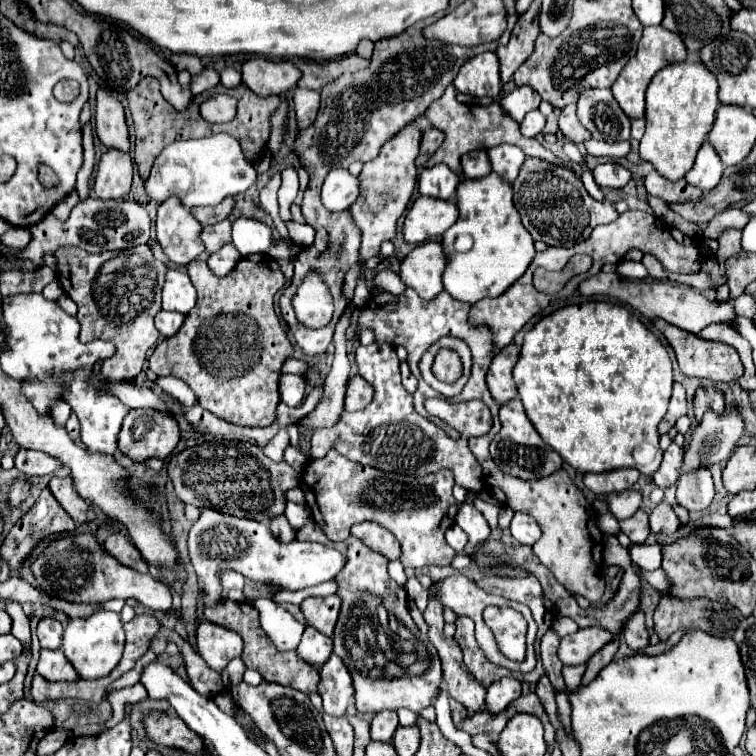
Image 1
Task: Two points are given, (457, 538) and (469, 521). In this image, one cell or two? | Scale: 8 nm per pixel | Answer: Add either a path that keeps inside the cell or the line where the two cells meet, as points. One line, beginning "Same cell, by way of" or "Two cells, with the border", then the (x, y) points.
Two cells, with the border (455, 524), (459, 525), (468, 534), (468, 544), (466, 546), (466, 549)

